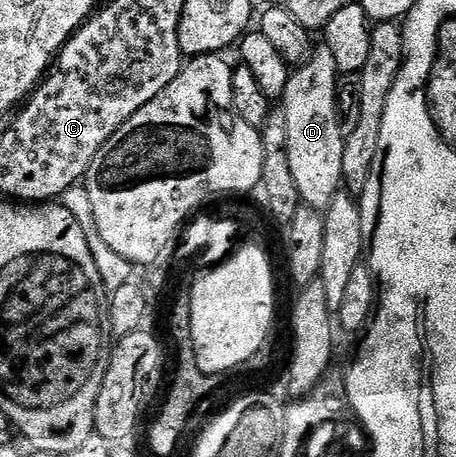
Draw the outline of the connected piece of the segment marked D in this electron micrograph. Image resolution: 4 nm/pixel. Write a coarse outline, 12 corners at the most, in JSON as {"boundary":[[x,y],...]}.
{"boundary":[[320,44],[289,77],[290,173],[330,208],[344,181],[338,71]]}

